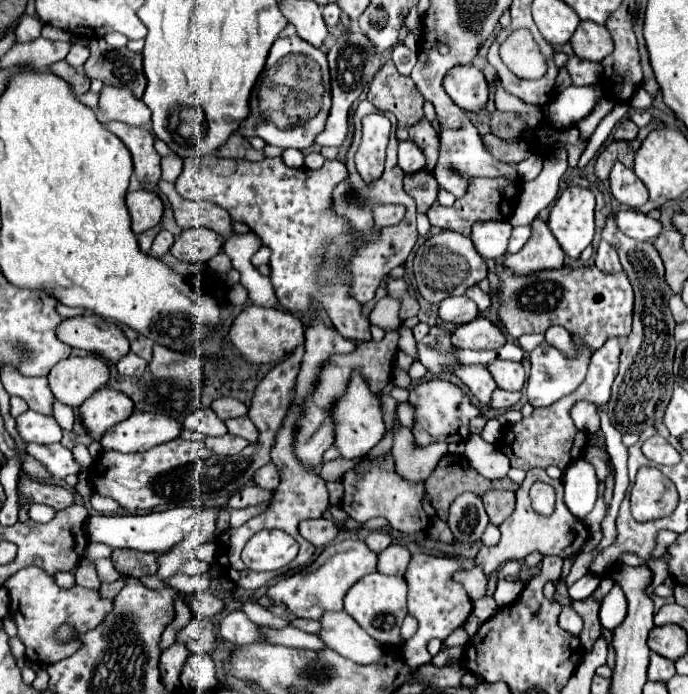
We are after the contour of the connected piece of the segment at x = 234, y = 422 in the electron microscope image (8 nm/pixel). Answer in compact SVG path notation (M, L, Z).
M249 416L231 418L231 420L225 422L225 426L227 426L227 430L229 430L231 434L241 436L241 438L245 438L245 440L249 440L249 442L257 442L257 438L259 438L259 430L257 430L255 424L249 420Z

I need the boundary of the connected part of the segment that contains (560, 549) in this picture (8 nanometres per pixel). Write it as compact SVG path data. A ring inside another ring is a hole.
M531 468L527 472L527 478L523 480L521 488L517 490L517 508L515 512L499 526L501 530L501 542L497 546L483 546L477 554L477 566L483 566L485 574L489 576L493 570L497 570L501 564L509 562L509 560L523 560L527 554L531 552L541 552L543 556L559 556L559 558L571 558L571 556L577 556L579 550L583 548L583 544L587 542L587 526L575 518L569 508L565 506L563 502L563 484L561 480L551 480L547 476L545 470L541 468ZM533 482L547 482L555 488L557 492L557 506L555 506L555 512L551 516L539 516L537 512L533 512L531 508L531 500L529 500L529 488Z

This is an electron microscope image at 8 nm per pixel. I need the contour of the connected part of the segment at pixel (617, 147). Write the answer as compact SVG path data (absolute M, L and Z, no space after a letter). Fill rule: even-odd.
M639 140L635 142L611 142L603 148L603 152L599 154L597 162L595 162L595 174L599 176L599 180L607 180L609 172L613 168L615 162L623 162L625 166L633 166L633 156L639 148Z

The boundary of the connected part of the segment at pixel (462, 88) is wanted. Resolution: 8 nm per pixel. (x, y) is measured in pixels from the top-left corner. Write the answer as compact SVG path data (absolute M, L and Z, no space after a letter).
M457 66L445 76L445 90L451 100L465 112L481 112L489 102L489 84L475 66Z

